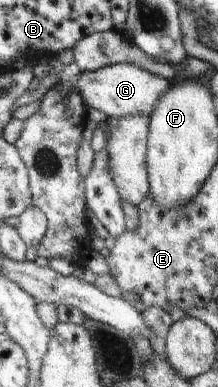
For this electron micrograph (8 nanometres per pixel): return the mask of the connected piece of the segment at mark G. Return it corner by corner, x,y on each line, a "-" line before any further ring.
118,63
95,71
82,71
75,87
88,108
96,108
108,117
118,118
133,114
139,117
139,114
143,114
149,118
156,101
168,90
169,84
164,77
145,71
136,65

